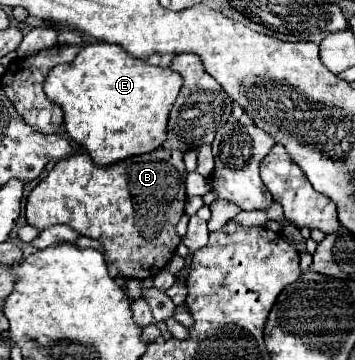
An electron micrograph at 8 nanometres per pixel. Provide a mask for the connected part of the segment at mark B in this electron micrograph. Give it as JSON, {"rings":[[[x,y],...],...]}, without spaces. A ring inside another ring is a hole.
{"rings":[[[158,148],[106,168],[96,166],[88,154],[72,154],[60,160],[30,192],[26,220],[38,230],[66,224],[82,236],[96,238],[106,250],[112,278],[154,278],[172,260],[180,242],[174,228],[184,214],[184,180],[186,170],[180,152]]]}

